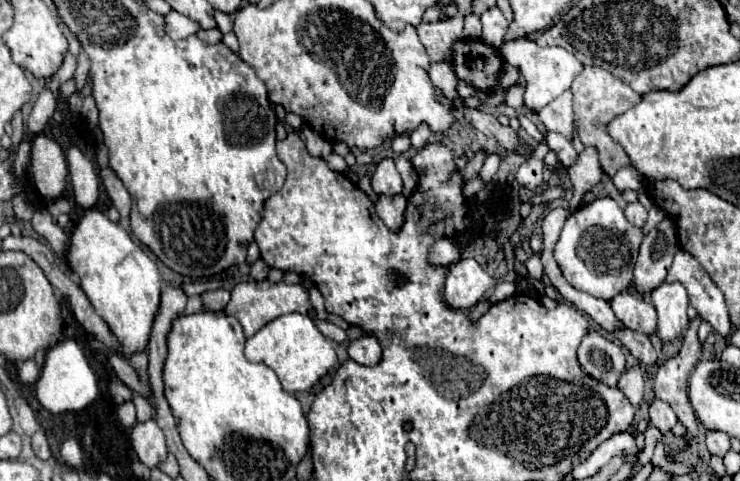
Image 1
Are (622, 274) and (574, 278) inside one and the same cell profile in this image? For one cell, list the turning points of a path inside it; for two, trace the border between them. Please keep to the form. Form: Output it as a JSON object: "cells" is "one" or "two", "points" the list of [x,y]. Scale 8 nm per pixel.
{"cells":"one","points":[[622,277]]}

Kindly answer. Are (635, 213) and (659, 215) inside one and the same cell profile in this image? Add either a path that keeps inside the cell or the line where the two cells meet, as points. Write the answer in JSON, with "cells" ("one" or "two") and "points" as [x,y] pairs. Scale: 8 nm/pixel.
{"cells":"two","points":[[641,229],[644,227],[646,223],[648,210]]}

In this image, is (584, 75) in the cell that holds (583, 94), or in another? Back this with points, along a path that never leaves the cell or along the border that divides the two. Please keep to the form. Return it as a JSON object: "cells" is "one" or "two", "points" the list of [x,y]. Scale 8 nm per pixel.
{"cells":"one","points":[[583,85]]}

